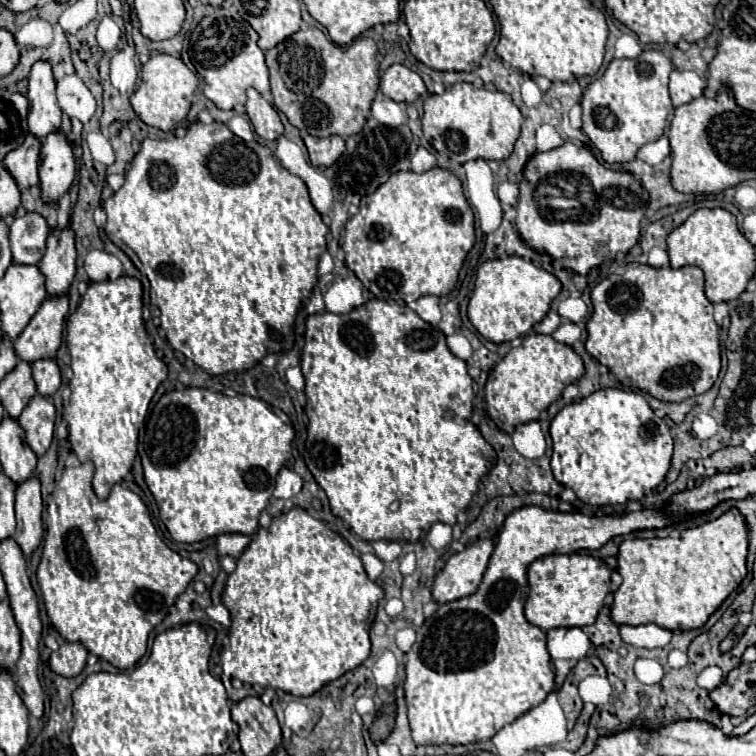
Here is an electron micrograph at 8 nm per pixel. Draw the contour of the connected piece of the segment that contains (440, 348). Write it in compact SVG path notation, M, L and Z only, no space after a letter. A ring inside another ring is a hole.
M369 300L367 304L355 308L351 314L333 314L333 312L321 312L307 318L307 332L305 332L305 346L303 346L303 360L301 370L305 376L305 414L309 418L307 424L307 468L311 470L315 482L325 490L329 498L331 512L339 516L343 522L351 526L355 534L359 534L367 542L375 540L401 540L401 542L417 542L423 540L429 532L431 524L443 522L443 524L455 524L457 514L463 512L471 498L479 490L481 478L493 468L497 454L491 448L491 444L481 436L477 426L471 422L473 412L473 380L467 372L467 362L457 358L447 342L445 334L439 328L433 328L425 320L421 320L409 306L389 304L385 300ZM393 504L399 504L393 508Z

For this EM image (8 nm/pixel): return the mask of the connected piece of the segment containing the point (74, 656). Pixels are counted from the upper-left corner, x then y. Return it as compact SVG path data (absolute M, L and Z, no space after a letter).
M65 642L59 646L57 652L51 654L49 664L53 668L53 672L57 672L59 676L71 678L81 674L81 670L85 668L87 662L87 648L81 642Z

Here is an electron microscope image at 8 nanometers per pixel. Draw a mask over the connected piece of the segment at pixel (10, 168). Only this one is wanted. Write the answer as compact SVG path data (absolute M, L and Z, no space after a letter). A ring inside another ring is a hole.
M27 136L17 150L5 156L3 166L13 176L19 188L31 188L39 184L39 176L37 176L39 148L41 148L41 142L35 136Z

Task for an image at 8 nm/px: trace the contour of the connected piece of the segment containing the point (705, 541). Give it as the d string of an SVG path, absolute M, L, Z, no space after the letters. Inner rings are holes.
M737 508L715 520L681 530L679 536L629 538L619 546L619 574L623 584L613 596L611 618L615 624L657 624L665 630L703 628L723 600L747 576L749 532Z

